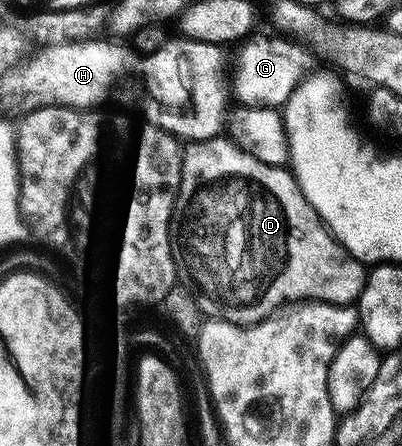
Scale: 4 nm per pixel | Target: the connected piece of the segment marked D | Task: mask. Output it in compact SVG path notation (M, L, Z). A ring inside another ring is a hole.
M218 137L215 139L202 139L192 144L193 152L188 152L187 159L195 170L201 174L201 188L197 191L197 200L193 203L195 213L193 219L193 231L191 233L191 245L193 247L193 259L197 262L197 283L204 294L209 295L217 303L220 314L231 323L252 325L268 319L280 312L283 305L293 305L298 301L316 301L319 303L343 303L353 305L360 300L361 291L365 288L367 278L366 264L356 259L352 253L340 241L334 237L328 225L321 220L317 210L310 205L307 197L301 191L297 183L296 174L285 167L267 165L259 161L251 153L247 153L242 147L237 146L232 138Z

